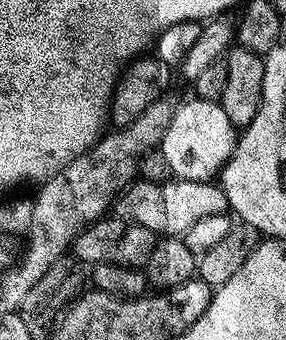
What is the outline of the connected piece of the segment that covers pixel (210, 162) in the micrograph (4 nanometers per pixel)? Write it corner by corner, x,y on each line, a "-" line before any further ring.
196,95
190,97
190,101
174,108
173,117
161,136
159,151
174,178
212,182
233,158
239,133
231,119
227,119
227,111
223,111
220,100
208,101

